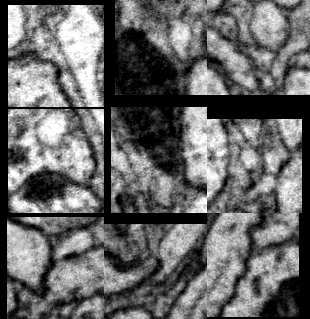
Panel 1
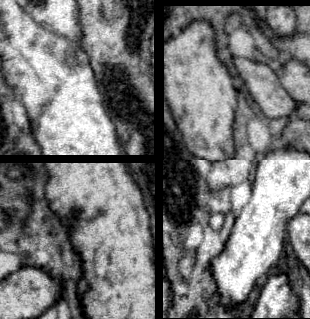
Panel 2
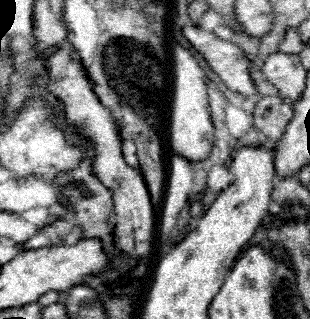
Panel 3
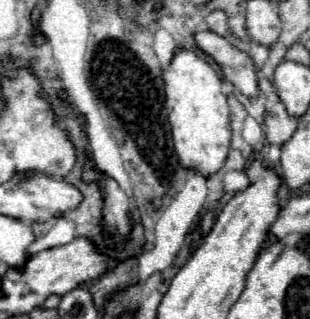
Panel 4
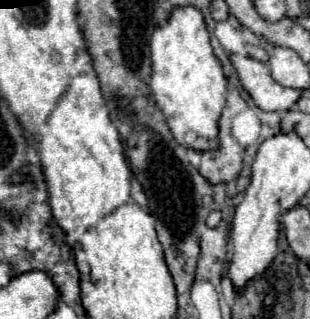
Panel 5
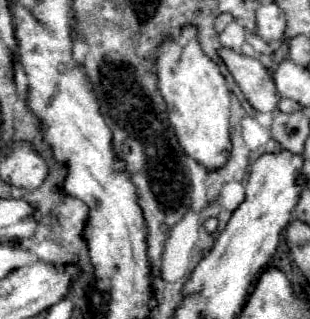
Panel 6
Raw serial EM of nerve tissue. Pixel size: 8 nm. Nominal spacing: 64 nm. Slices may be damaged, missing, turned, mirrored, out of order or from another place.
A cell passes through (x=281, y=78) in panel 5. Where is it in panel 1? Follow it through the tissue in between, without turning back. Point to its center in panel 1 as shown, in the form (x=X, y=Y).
(x=305, y=90)

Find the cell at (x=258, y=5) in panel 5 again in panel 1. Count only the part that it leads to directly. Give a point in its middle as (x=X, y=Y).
(x=270, y=26)

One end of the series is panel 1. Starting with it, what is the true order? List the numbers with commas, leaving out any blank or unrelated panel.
1, 4, 3, 6, 2, 5

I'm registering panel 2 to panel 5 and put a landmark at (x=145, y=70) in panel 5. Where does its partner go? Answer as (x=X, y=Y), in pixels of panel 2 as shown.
(x=144, y=62)

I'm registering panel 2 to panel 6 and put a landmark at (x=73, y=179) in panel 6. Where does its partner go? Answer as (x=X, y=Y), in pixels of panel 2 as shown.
(x=73, y=182)

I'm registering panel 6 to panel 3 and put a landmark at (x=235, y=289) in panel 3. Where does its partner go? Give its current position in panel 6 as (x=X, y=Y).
(x=258, y=306)

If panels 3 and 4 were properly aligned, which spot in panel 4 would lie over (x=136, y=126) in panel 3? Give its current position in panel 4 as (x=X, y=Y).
(x=114, y=129)

